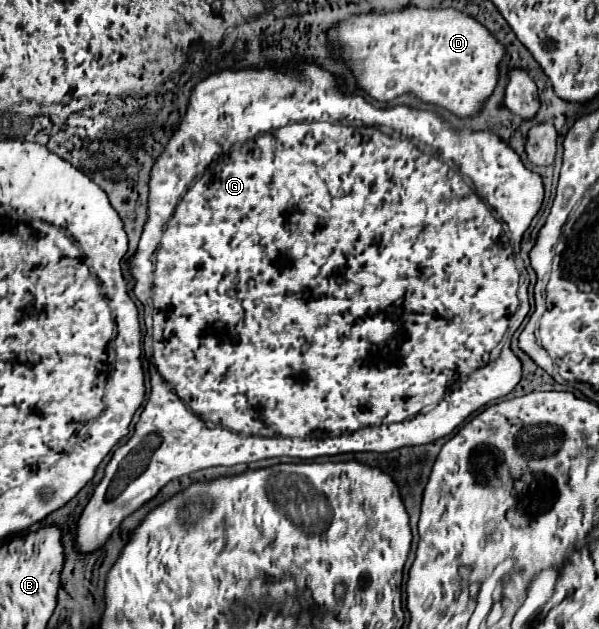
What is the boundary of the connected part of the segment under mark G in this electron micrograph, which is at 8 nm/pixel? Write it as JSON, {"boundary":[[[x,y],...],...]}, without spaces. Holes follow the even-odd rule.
{"boundary":[[[296,54],[290,64],[286,62],[272,62],[272,58],[264,58],[264,62],[260,66],[240,66],[240,68],[222,68],[222,70],[216,70],[214,74],[202,78],[202,82],[196,82],[196,86],[192,88],[190,92],[190,104],[188,104],[188,112],[186,116],[174,126],[174,132],[170,136],[170,140],[166,142],[162,154],[154,160],[154,166],[150,170],[150,182],[148,182],[148,218],[146,218],[146,224],[144,224],[144,232],[140,236],[140,242],[138,242],[138,248],[136,252],[128,258],[128,266],[130,266],[130,272],[135,285],[133,293],[142,304],[147,304],[150,301],[152,304],[152,320],[154,320],[154,330],[152,330],[152,358],[154,358],[154,364],[156,369],[151,369],[151,384],[150,384],[150,398],[140,414],[140,420],[134,428],[134,434],[124,442],[120,444],[110,462],[106,464],[106,472],[104,472],[104,478],[100,480],[100,484],[96,486],[88,506],[84,508],[78,524],[78,550],[82,552],[92,552],[96,548],[100,548],[108,536],[122,524],[122,520],[126,516],[130,516],[134,510],[142,508],[150,498],[154,498],[158,494],[158,490],[174,480],[174,478],[180,478],[180,476],[186,476],[186,474],[192,474],[196,470],[204,470],[204,468],[212,468],[212,466],[236,466],[236,464],[250,464],[250,462],[256,462],[256,460],[264,460],[264,458],[282,458],[282,456],[290,456],[290,458],[304,458],[304,460],[310,460],[310,458],[318,458],[318,456],[334,456],[334,454],[344,454],[344,452],[392,452],[392,450],[398,450],[398,448],[404,448],[404,446],[420,446],[420,444],[428,444],[428,442],[434,442],[442,436],[448,436],[452,434],[452,430],[456,426],[460,426],[470,414],[474,414],[478,408],[510,394],[518,382],[522,380],[522,362],[520,358],[510,350],[510,336],[513,336],[514,332],[519,328],[522,320],[526,317],[530,310],[528,286],[529,276],[526,270],[518,270],[516,268],[516,256],[514,246],[520,244],[522,240],[522,234],[528,230],[530,222],[534,220],[534,216],[538,214],[540,206],[542,206],[542,200],[544,200],[544,184],[542,184],[542,176],[534,170],[528,170],[520,156],[506,146],[506,142],[502,138],[498,138],[498,134],[494,132],[468,132],[468,130],[454,130],[452,124],[448,120],[444,120],[438,112],[434,110],[416,110],[416,108],[410,108],[410,106],[392,106],[392,108],[374,108],[370,102],[366,102],[362,96],[350,96],[344,92],[344,76],[340,74],[334,74],[334,72],[328,72],[324,70],[320,64],[316,64],[314,60],[306,60],[306,56],[302,54]],[[472,186],[476,188],[476,192],[482,196],[484,202],[480,202],[476,198],[476,194],[472,194]],[[502,340],[502,348],[498,354],[494,354],[494,358],[488,358],[490,352],[498,346],[498,342]],[[150,436],[158,436],[158,446],[152,448],[150,446]]]}

